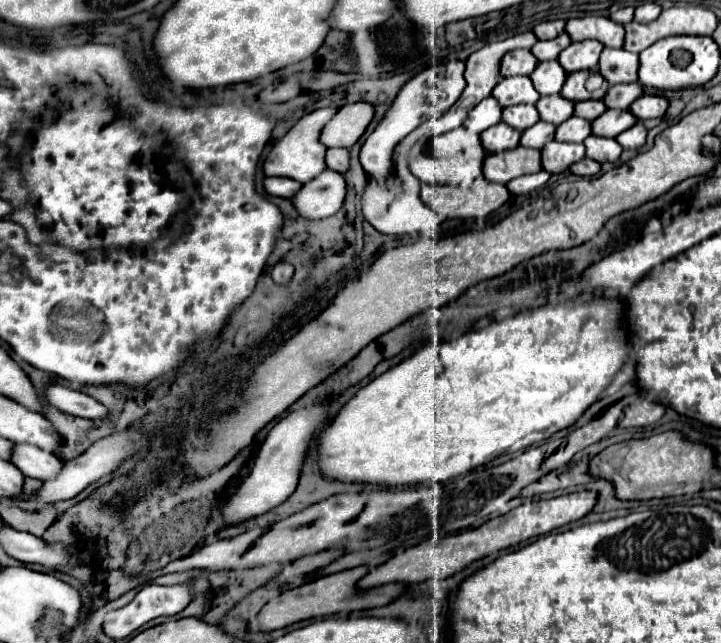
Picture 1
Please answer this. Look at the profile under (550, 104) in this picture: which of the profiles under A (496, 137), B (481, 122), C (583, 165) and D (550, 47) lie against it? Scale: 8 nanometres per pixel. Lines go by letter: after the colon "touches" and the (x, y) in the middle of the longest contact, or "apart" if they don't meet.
A: apart
B: apart
C: apart
D: apart

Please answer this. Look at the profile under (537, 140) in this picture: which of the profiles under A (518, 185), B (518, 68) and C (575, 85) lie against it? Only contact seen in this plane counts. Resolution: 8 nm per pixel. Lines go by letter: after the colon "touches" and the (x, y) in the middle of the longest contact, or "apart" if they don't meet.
A: apart
B: apart
C: apart

